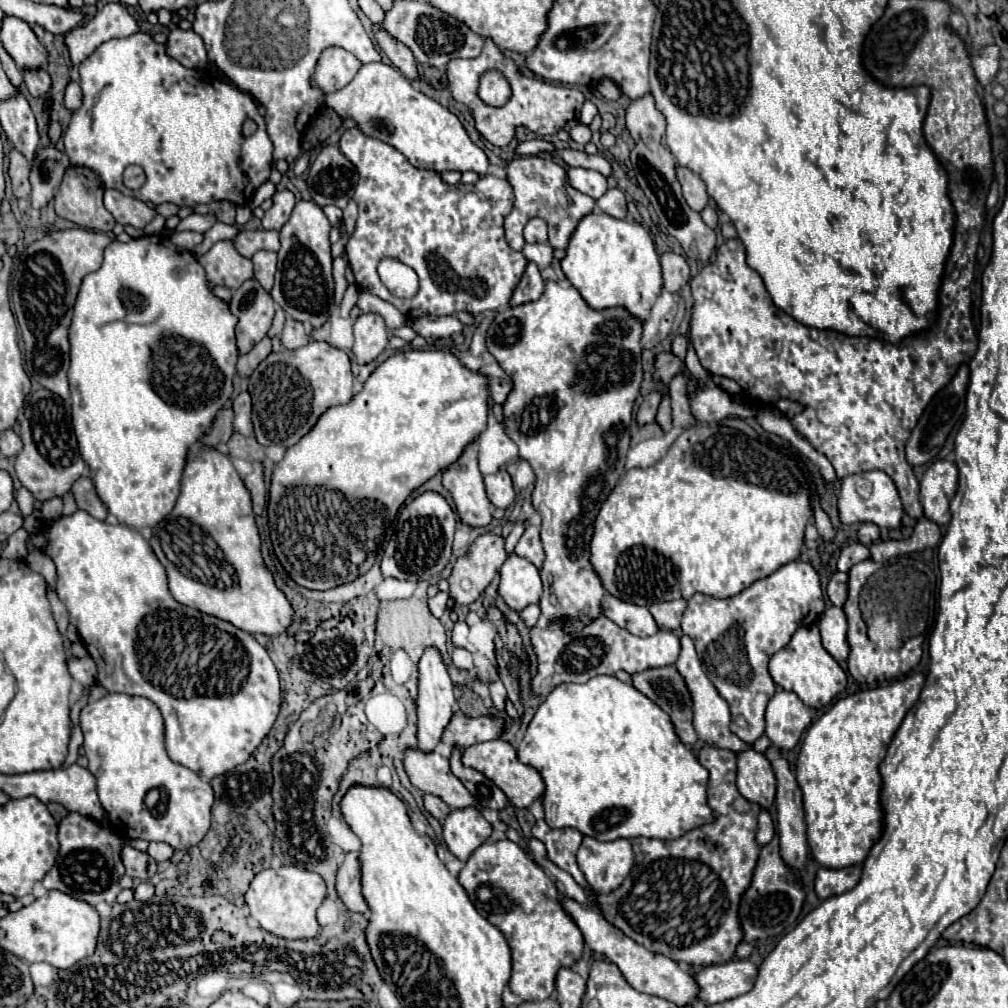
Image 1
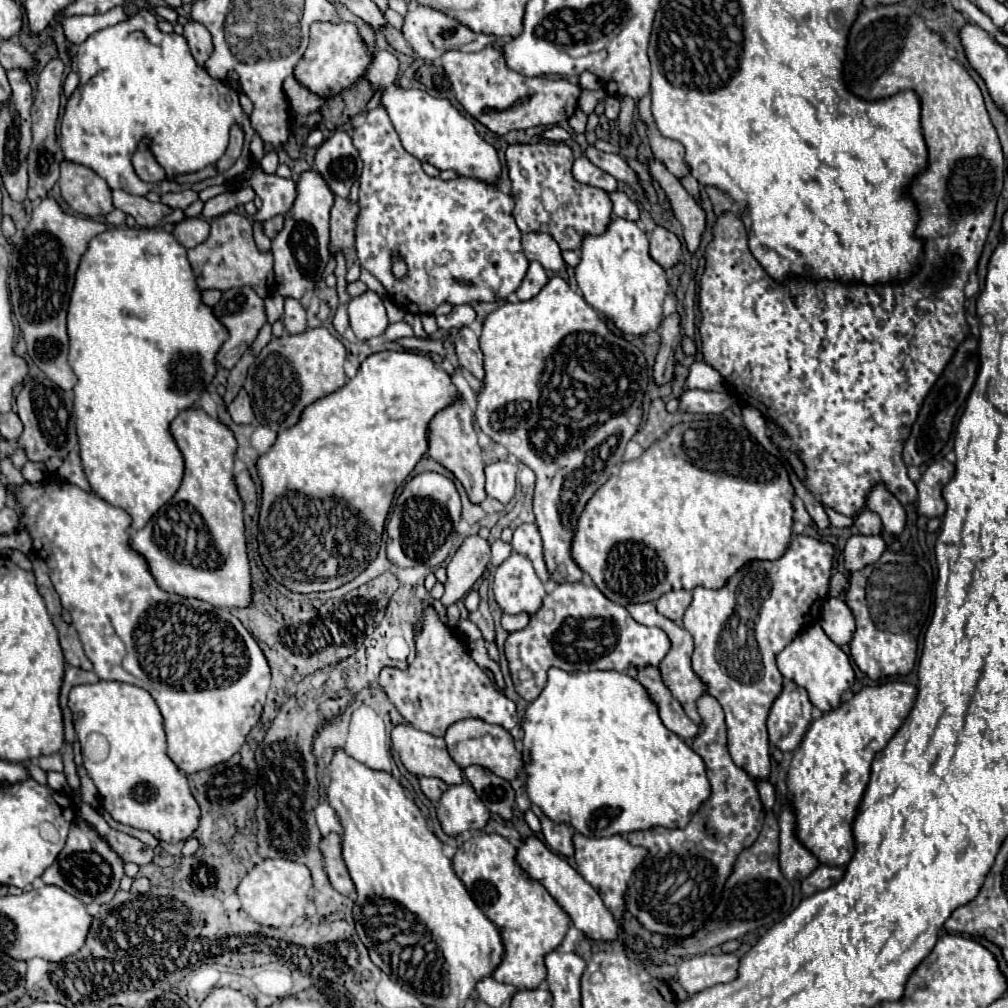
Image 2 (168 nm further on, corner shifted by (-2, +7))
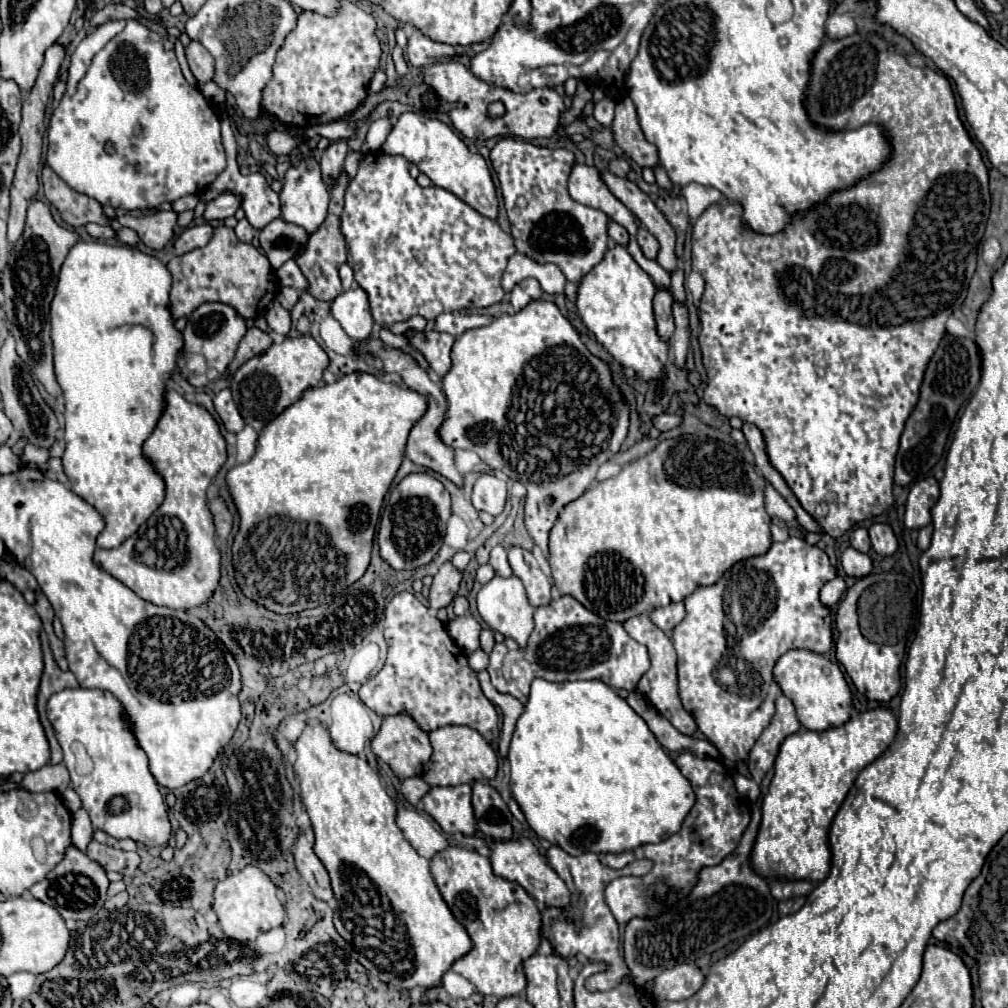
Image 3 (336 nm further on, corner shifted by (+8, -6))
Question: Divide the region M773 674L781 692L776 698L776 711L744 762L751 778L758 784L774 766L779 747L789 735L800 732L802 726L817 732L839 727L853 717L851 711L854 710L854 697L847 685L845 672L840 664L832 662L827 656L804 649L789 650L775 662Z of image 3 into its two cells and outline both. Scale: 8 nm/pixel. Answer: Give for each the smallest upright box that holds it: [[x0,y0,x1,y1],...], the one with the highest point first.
[[773,649,854,731],[744,693,801,784]]

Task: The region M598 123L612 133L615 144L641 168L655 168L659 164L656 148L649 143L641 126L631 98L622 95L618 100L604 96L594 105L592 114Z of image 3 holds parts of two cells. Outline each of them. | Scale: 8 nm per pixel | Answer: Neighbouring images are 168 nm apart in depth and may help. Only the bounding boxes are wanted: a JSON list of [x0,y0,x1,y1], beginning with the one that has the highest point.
[[609,95,659,168],[593,96,616,129]]

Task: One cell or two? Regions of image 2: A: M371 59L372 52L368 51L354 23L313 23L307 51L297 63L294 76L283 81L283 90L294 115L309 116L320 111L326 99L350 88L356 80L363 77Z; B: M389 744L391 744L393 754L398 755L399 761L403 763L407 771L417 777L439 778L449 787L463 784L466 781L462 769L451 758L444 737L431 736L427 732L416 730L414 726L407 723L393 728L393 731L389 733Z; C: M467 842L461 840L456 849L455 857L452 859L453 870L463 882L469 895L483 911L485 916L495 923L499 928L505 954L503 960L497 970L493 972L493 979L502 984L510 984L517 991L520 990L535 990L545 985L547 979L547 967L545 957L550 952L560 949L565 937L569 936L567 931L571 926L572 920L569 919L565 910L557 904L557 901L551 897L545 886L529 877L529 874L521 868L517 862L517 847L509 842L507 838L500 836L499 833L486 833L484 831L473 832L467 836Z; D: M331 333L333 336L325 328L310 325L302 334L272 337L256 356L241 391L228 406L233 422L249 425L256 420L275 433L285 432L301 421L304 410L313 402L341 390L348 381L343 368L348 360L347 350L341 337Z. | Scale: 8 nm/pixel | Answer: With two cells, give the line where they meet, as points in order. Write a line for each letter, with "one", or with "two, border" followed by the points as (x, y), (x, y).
A: two, border (293, 77), (309, 88), (325, 99)
B: one
C: one
D: two, border (242, 389), (250, 397), (253, 417), (255, 419)

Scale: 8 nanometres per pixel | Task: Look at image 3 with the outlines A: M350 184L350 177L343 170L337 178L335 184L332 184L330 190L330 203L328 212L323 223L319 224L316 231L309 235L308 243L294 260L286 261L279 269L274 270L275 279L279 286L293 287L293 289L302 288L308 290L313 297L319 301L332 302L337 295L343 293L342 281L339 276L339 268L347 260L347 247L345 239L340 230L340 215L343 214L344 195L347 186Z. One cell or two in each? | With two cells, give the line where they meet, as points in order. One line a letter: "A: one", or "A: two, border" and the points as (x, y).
A: two, border (294, 259), (307, 281), (308, 289)

